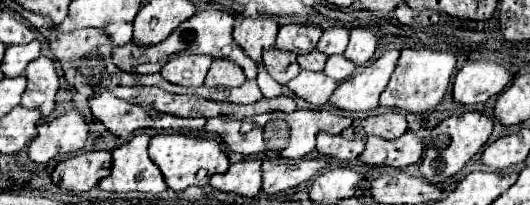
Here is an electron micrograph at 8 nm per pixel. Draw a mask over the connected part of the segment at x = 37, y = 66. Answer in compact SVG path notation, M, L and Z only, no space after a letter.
M39 56L27 66L27 90L21 104L25 108L39 108L43 116L49 116L55 108L55 94L59 90L59 74L55 62L47 56Z

